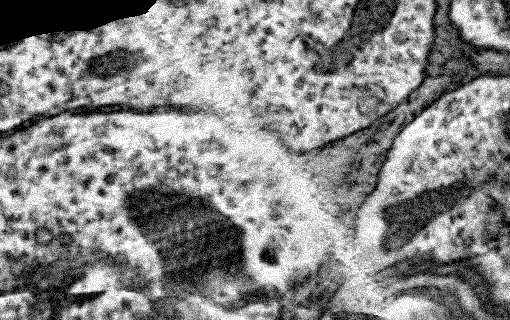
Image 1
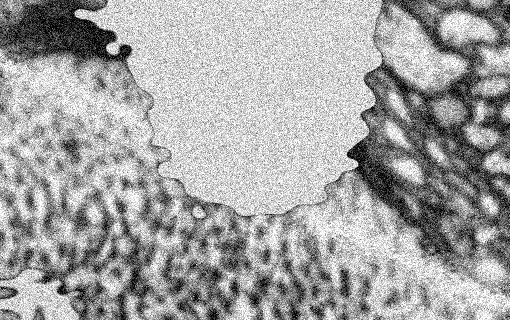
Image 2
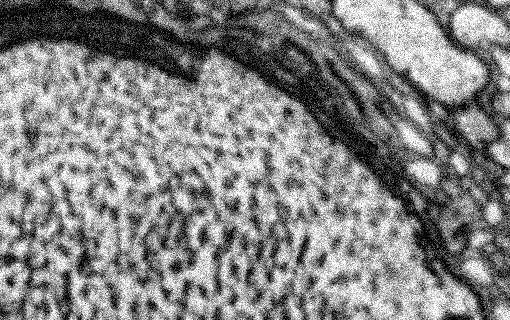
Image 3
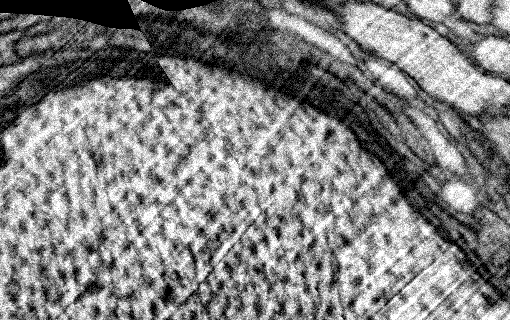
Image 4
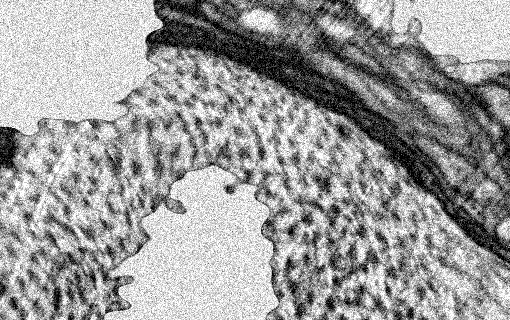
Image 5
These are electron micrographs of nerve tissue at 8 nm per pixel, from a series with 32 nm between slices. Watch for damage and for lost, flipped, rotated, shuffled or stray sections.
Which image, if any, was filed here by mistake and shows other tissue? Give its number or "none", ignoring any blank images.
1

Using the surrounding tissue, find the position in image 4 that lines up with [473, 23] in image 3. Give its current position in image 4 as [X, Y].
[500, 53]

